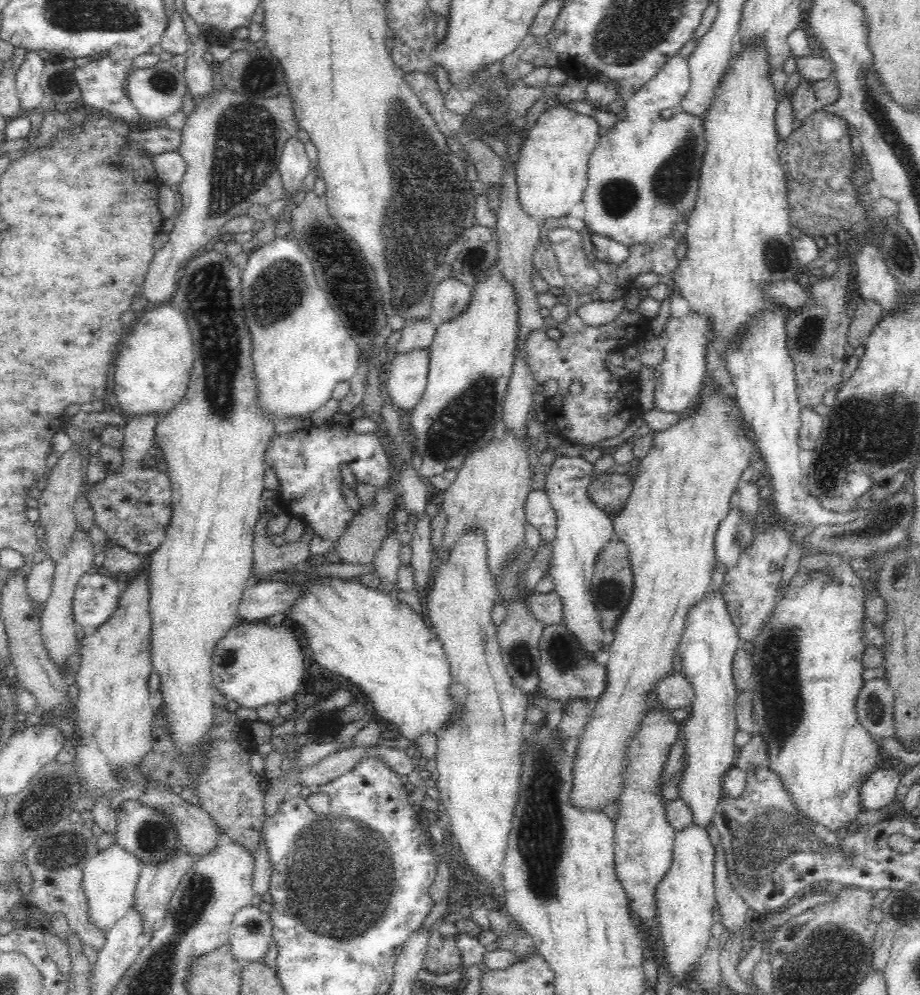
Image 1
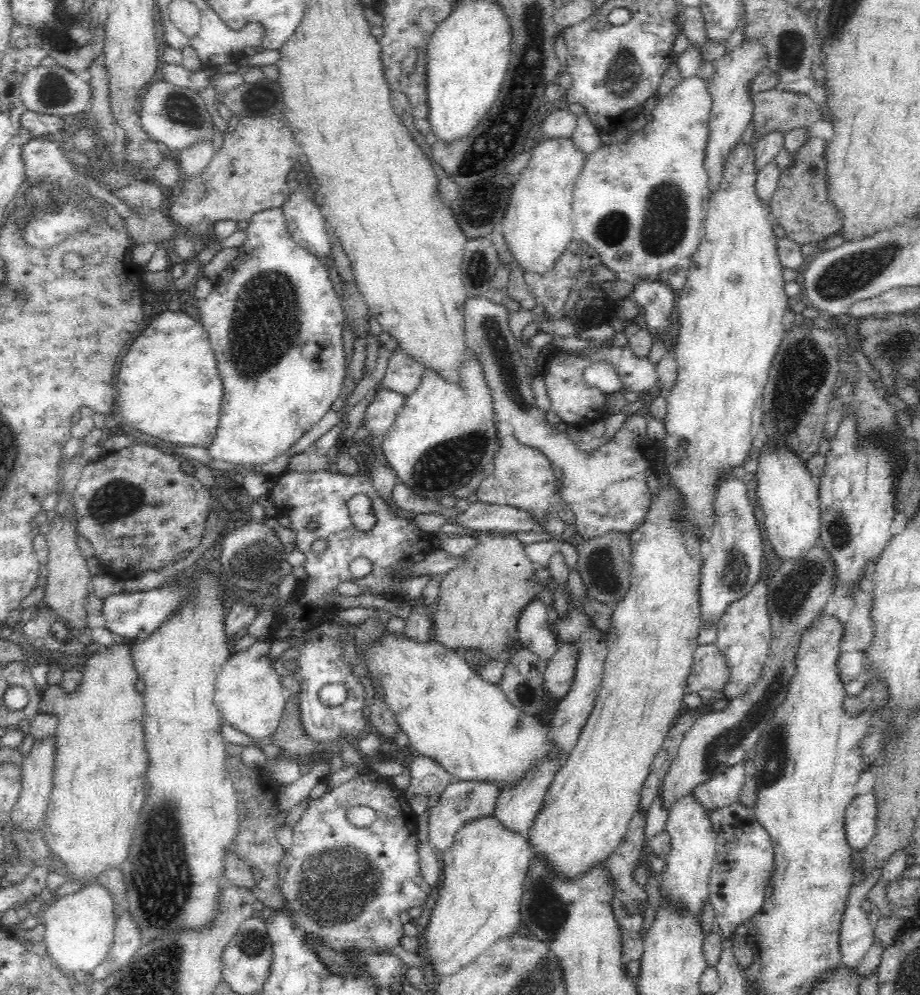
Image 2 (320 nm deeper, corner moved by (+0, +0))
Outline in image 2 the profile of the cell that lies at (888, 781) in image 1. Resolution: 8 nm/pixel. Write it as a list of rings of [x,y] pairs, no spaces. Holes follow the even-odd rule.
[[[873,792],[856,795],[847,806],[845,833],[852,851],[860,852],[872,840],[876,828],[876,812],[877,802]]]

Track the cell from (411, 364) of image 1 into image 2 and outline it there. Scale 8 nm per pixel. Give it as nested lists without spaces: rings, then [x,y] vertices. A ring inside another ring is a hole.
[[[381,389],[366,407],[360,427],[364,427],[372,438],[385,435],[394,424],[404,402],[404,395],[392,390]]]

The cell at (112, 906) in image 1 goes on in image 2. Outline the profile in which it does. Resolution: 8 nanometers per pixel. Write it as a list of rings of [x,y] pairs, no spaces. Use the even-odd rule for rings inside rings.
[[[97,882],[78,892],[65,895],[45,906],[41,913],[45,927],[43,943],[47,956],[65,976],[72,979],[77,971],[91,973],[103,961],[115,938],[116,917],[112,909],[112,895]]]

